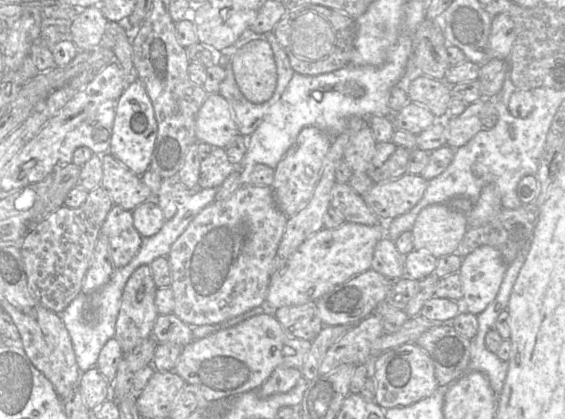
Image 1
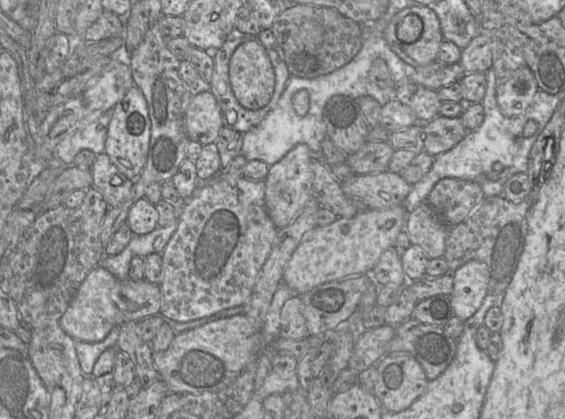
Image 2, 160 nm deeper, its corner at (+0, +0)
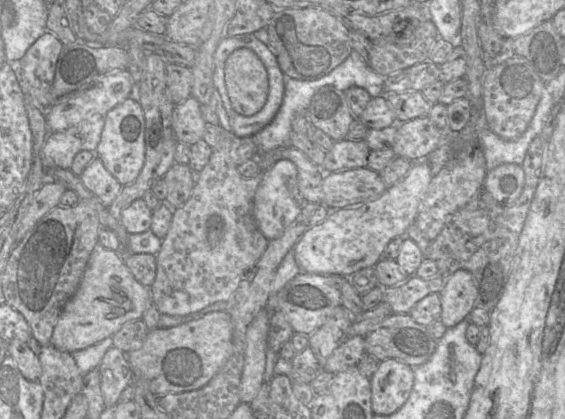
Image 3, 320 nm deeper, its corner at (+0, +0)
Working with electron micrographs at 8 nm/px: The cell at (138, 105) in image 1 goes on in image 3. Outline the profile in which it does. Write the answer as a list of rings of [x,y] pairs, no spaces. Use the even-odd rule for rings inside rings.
[[[130,96],[105,114],[105,124],[95,156],[122,186],[136,180],[145,162],[145,119],[136,99]]]

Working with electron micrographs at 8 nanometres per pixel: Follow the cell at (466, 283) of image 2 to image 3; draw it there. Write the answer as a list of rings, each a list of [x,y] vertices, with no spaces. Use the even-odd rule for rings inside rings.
[[[464,269],[457,270],[445,281],[439,296],[440,320],[446,328],[452,328],[463,321],[475,307],[477,289],[473,275]]]

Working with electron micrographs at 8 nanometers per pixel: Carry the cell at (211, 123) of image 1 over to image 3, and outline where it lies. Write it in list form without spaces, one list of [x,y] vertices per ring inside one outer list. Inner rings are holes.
[[[189,96],[177,104],[172,112],[172,128],[176,139],[189,146],[203,138],[206,122],[202,117],[198,101]]]

